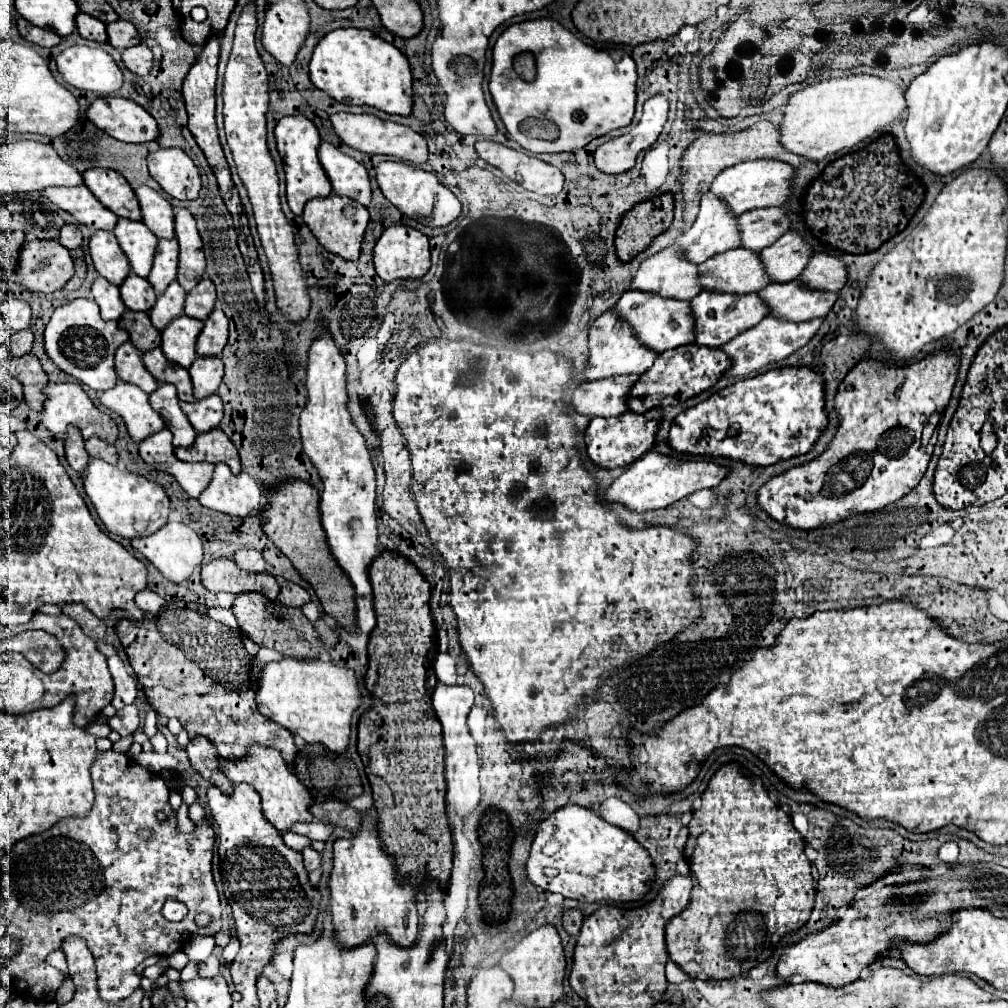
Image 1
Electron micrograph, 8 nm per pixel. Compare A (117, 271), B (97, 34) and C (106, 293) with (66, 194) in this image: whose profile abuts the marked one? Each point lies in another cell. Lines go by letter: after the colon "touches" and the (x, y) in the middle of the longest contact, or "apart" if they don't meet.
A: touches (104, 229)
B: apart
C: apart

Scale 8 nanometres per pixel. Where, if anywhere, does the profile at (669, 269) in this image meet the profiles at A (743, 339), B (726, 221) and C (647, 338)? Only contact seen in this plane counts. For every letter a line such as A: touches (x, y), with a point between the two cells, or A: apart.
A: apart
B: touches (683, 256)
C: touches (658, 295)

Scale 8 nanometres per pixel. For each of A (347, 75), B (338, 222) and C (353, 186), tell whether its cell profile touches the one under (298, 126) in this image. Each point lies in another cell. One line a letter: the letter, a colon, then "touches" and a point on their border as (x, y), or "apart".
A: apart
B: touches (311, 199)
C: touches (323, 167)

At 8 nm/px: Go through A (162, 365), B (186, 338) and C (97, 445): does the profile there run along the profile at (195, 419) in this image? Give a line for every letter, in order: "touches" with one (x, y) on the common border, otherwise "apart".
A: touches (187, 401)
B: apart
C: apart

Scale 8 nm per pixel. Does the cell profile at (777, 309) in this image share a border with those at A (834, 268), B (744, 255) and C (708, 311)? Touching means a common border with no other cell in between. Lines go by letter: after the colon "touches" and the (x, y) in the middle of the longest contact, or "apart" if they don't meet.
A: touches (815, 289)
B: touches (763, 287)
C: touches (763, 302)

